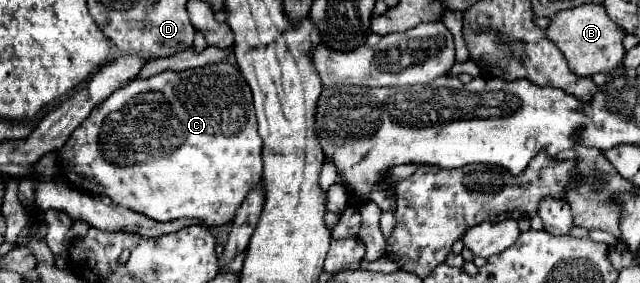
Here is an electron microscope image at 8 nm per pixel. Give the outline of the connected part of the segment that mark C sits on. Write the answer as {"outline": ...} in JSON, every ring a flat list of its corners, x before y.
{"outline":[[213,63,213,65,193,67,193,69,185,69,185,71,163,71,163,73,149,77,149,79,135,79,129,85,117,89,113,95,109,95,105,99,105,103,101,103,99,107,95,107,91,111,89,119,85,119,71,133,71,137,67,139,63,149,59,151,59,161,61,161,65,177,73,185,79,185,81,189,87,189,89,193,95,193,95,195,107,195,117,205,123,205,123,207,133,209,137,213,143,213,145,217,149,217,153,221,175,221,175,219,183,219,183,217,197,217,201,221,207,221,207,225,211,225,211,227,219,227,219,225,227,225,233,221,235,211,239,209,239,205,243,203,247,193,261,179,261,173,263,173,261,151,263,151,263,143,261,143,261,137,257,133,253,97,251,97,251,89,249,89,247,81,243,79,237,65]]}

